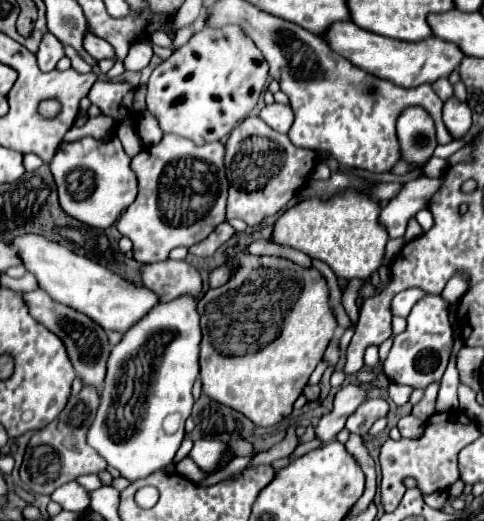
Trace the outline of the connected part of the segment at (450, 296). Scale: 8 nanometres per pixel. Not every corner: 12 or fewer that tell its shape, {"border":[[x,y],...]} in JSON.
{"border":[[450,279],[442,291],[448,303],[459,301],[468,289],[468,279]]}

